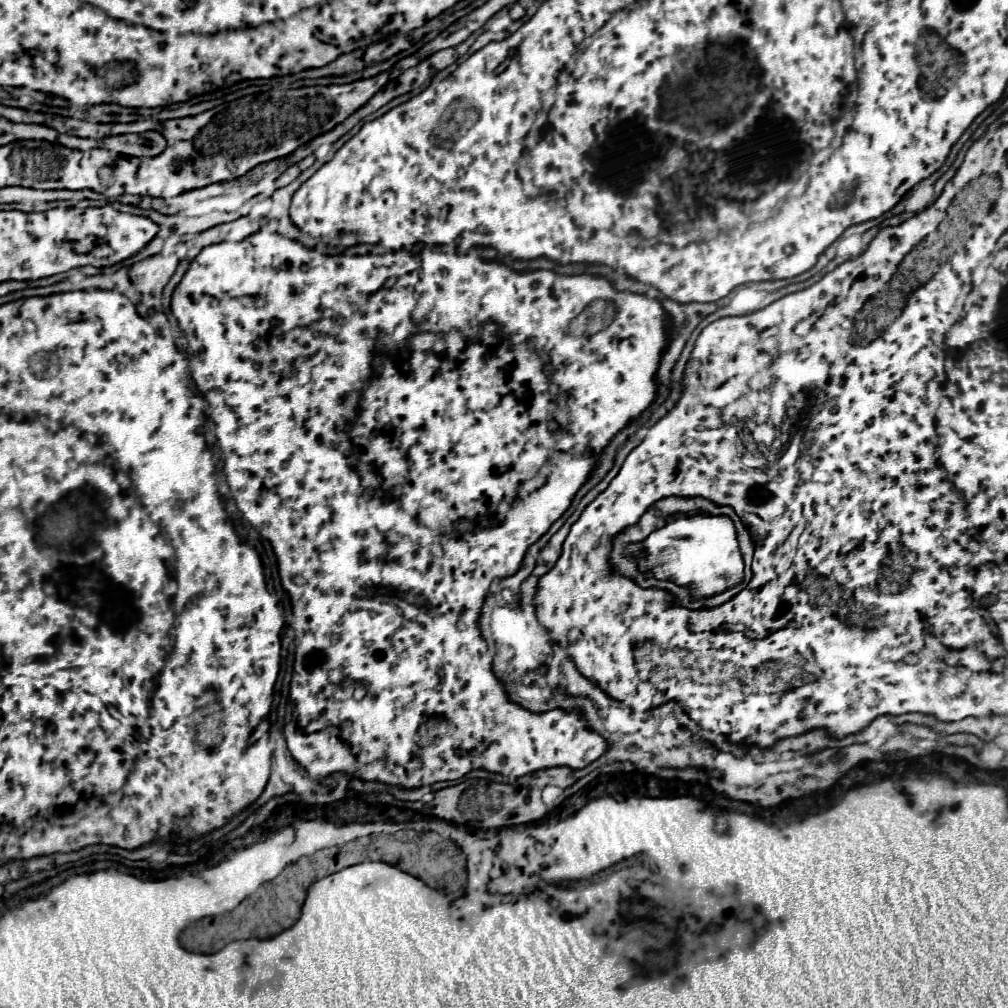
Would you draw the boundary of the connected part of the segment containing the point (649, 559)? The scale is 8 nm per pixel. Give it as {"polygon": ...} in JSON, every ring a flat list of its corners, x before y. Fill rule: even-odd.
{"polygon":[[668,516,664,528,652,532,642,544,628,548,630,554,638,554,640,550,646,552,646,556,640,560,642,570,652,570,656,578,670,578,680,586,688,584,694,598,722,592,742,580,744,564,738,552,736,530,732,520,726,516]]}

